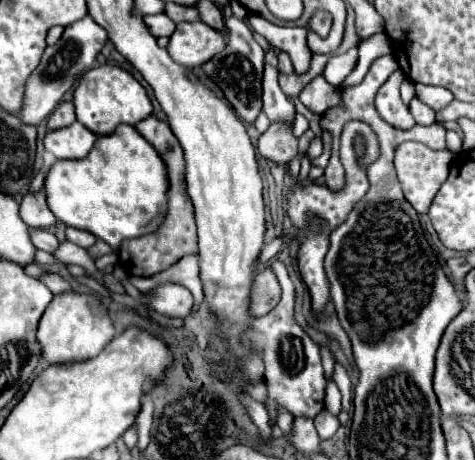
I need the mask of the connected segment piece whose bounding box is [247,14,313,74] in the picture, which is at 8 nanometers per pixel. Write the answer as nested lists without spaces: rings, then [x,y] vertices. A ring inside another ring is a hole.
[[[249,14],[247,22],[257,34],[265,36],[271,46],[289,54],[297,74],[305,74],[309,70],[313,54],[307,46],[308,30],[306,27],[275,26],[257,14]]]

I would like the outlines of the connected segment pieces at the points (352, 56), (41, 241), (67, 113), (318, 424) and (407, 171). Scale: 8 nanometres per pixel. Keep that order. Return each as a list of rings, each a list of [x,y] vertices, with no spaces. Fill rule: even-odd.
[[[351,48],[349,52],[341,54],[341,56],[333,56],[327,66],[325,66],[325,80],[333,86],[341,86],[341,82],[345,80],[345,76],[355,68],[357,64],[357,48]]]
[[[31,230],[31,240],[35,240],[35,246],[39,250],[45,250],[51,254],[59,248],[59,240],[49,230]]]
[[[61,102],[47,118],[47,126],[49,130],[55,130],[55,128],[63,128],[67,124],[73,124],[75,122],[75,108],[71,102]]]
[[[323,408],[323,410],[315,416],[315,428],[317,428],[321,440],[327,440],[327,438],[331,438],[331,436],[337,432],[337,428],[339,428],[339,418],[337,418],[335,414],[331,414],[329,410]]]
[[[403,142],[403,144],[397,146],[397,150],[395,150],[395,170],[397,170],[397,176],[399,176],[401,188],[405,192],[405,198],[409,200],[409,204],[419,214],[427,214],[431,200],[435,198],[441,184],[449,176],[451,160],[453,160],[451,152],[437,152],[437,150],[431,150],[423,144],[417,144],[417,142]]]

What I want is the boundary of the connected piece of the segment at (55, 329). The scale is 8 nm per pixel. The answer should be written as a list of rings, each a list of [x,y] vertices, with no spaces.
[[[79,292],[57,294],[55,300],[43,312],[39,320],[39,330],[37,330],[41,354],[47,364],[91,360],[113,340],[113,336],[115,336],[115,328],[101,300],[95,296],[79,294]]]

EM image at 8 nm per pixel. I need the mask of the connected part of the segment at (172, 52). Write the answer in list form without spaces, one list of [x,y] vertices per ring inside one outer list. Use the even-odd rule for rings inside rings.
[[[201,20],[179,22],[167,44],[169,56],[185,68],[197,68],[205,64],[223,48],[225,48],[223,34]]]

